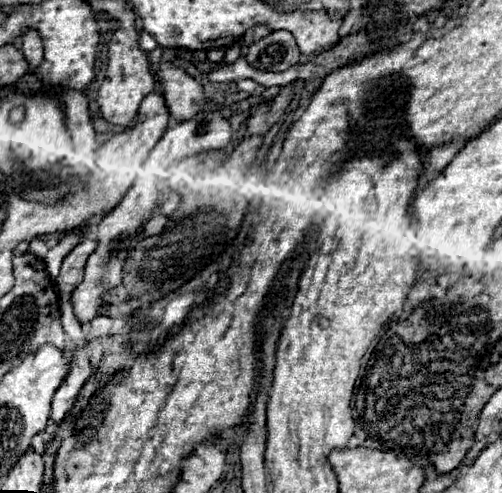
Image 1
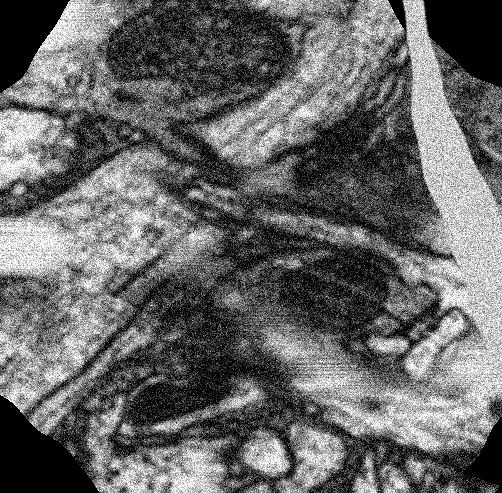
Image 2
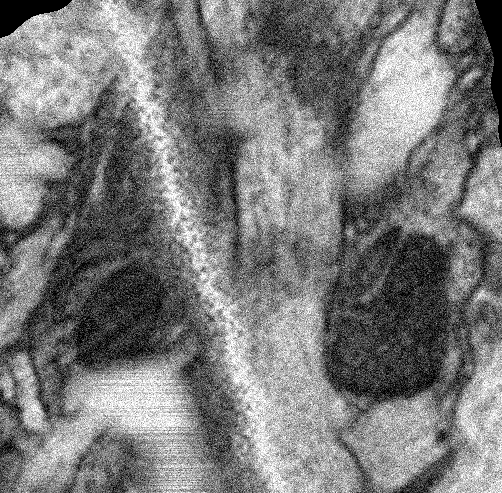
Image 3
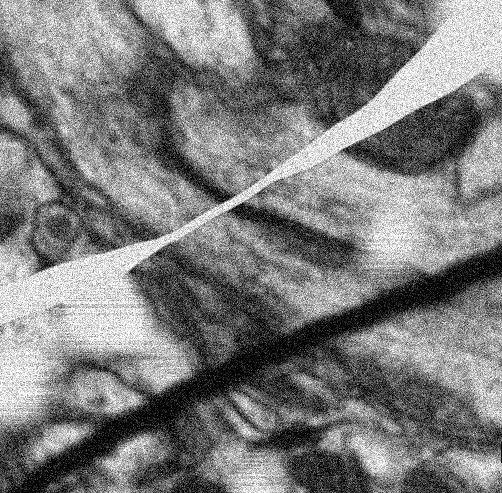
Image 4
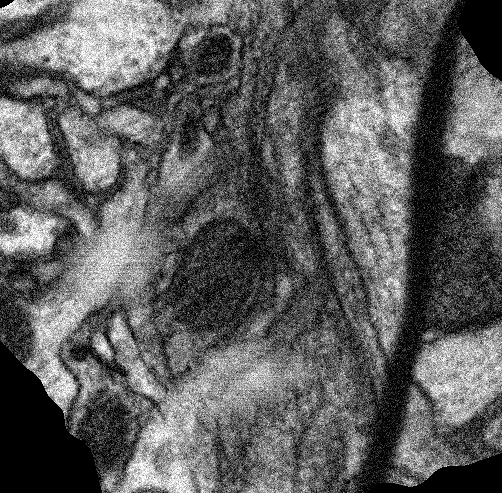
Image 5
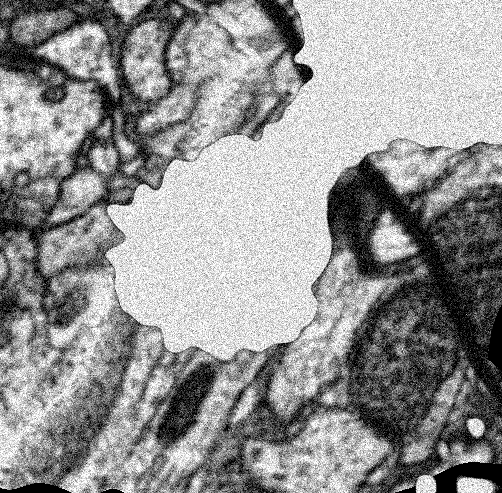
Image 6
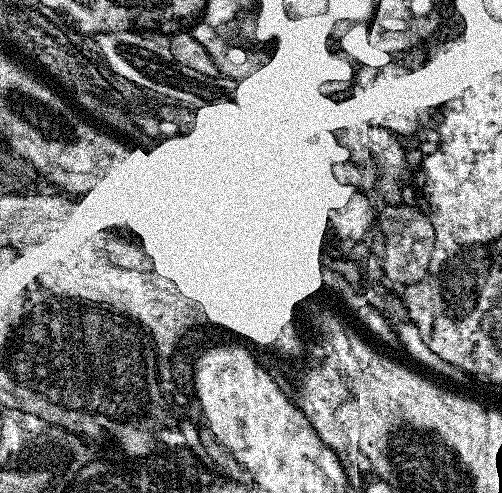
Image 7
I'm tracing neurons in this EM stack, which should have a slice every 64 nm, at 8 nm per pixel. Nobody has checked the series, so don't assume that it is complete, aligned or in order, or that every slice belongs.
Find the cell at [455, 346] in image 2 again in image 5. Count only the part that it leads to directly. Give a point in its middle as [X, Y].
[99, 344]

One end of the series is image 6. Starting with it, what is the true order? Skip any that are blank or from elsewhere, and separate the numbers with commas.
6, 7, 4, 1, 5, 3, 2

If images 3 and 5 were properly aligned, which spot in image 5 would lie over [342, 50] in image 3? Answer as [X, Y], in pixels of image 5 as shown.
[426, 0]

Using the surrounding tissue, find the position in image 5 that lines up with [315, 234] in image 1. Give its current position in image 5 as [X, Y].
[320, 194]

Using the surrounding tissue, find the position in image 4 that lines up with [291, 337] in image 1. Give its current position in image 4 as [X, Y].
[348, 233]

